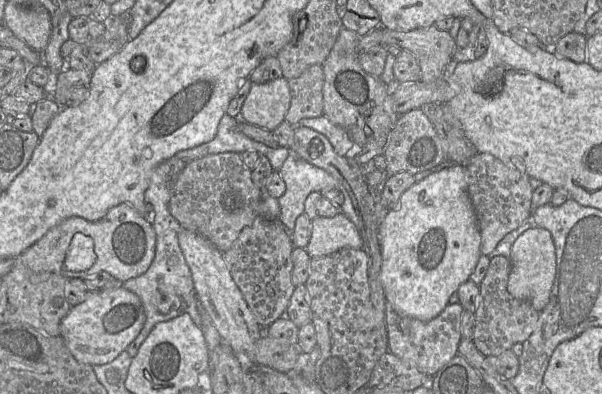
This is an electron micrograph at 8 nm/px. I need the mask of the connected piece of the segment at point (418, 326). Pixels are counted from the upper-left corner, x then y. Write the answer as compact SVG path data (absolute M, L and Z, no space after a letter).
M386 301L385 324L388 336L388 350L398 358L417 368L428 377L433 377L446 363L458 354L461 341L460 325L464 309L457 304L448 304L445 309L430 321L399 315Z

